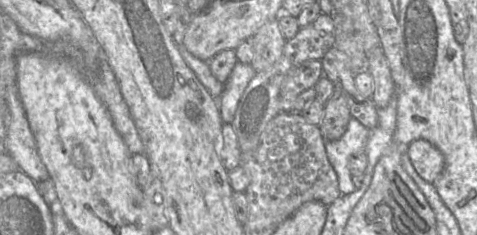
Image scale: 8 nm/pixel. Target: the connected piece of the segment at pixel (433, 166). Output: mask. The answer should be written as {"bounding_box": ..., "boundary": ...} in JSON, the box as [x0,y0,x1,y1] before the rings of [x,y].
{"bounding_box":[407,140,445,183],"boundary":[[[427,140],[411,142],[407,153],[416,172],[429,183],[434,183],[445,167],[444,155]]]}

